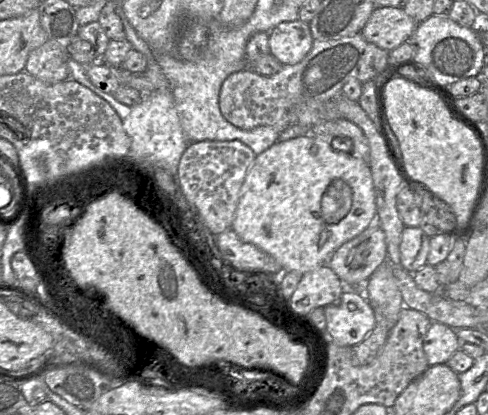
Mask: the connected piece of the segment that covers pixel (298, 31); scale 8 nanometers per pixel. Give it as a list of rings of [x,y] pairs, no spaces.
[[[295,20],[282,22],[269,32],[270,53],[282,65],[295,65],[309,53],[313,46],[309,24]]]

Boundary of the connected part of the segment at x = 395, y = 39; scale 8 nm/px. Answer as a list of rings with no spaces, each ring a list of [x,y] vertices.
[[[376,7],[361,35],[379,48],[391,51],[408,41],[418,24],[402,7]]]

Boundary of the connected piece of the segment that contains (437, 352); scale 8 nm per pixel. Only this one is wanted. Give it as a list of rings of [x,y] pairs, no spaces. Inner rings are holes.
[[[431,322],[422,344],[429,366],[446,364],[462,343],[451,327]]]

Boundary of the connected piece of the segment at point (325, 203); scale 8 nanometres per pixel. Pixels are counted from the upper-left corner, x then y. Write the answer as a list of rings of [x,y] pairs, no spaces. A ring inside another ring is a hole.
[[[308,134],[284,142],[276,142],[270,148],[256,155],[247,171],[240,190],[238,206],[232,222],[232,230],[244,242],[253,244],[271,255],[283,268],[283,272],[307,273],[327,263],[330,256],[342,244],[362,233],[369,225],[376,222],[375,192],[370,167],[367,161],[353,157],[347,153],[337,153],[324,138]]]

